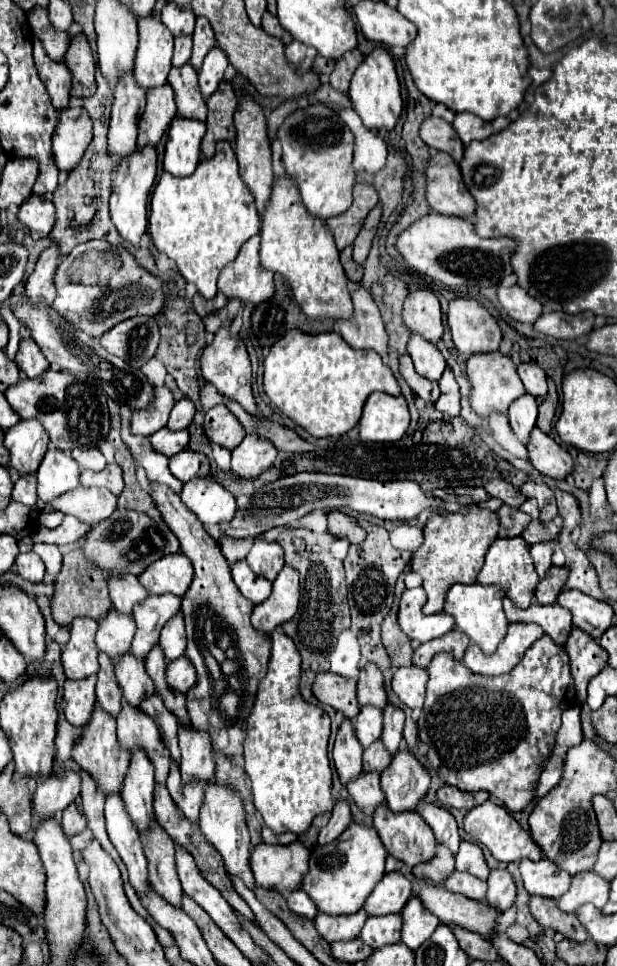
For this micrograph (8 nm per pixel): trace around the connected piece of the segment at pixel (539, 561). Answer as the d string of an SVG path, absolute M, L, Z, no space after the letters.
M552 540L552 542L538 542L538 544L532 546L532 550L530 550L530 554L532 554L532 558L534 558L536 572L538 572L540 578L544 578L546 570L552 566L554 546L556 546L556 540Z

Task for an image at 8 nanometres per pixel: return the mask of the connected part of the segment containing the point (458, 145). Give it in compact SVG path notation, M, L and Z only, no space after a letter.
M430 116L420 128L420 138L430 148L440 150L440 152L448 152L456 162L460 162L460 158L464 156L464 144L460 142L460 136L452 128L452 124L446 122L444 118Z

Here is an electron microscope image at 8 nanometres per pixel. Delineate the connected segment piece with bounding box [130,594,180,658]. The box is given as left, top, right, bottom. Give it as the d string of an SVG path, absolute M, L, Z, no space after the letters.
M148 594L148 598L144 598L140 606L136 606L132 614L138 628L130 648L134 656L146 658L148 650L158 642L160 630L178 610L180 610L180 598L174 594Z

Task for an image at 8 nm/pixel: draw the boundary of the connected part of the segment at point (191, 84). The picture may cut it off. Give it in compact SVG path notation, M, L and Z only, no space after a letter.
M184 64L180 68L172 66L168 74L168 82L172 84L174 94L176 94L178 116L206 120L206 100L200 94L198 74L192 68L192 64Z

